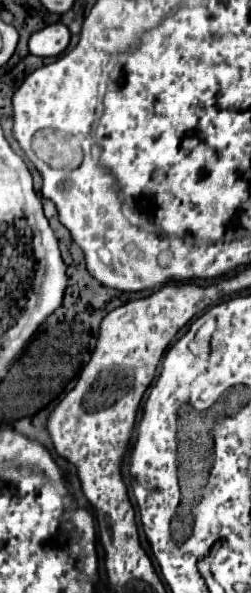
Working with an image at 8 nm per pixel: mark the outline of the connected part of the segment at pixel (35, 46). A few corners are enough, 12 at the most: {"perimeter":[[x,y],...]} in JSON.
{"perimeter":[[63,23],[47,25],[29,39],[29,53],[57,57],[69,45]]}

